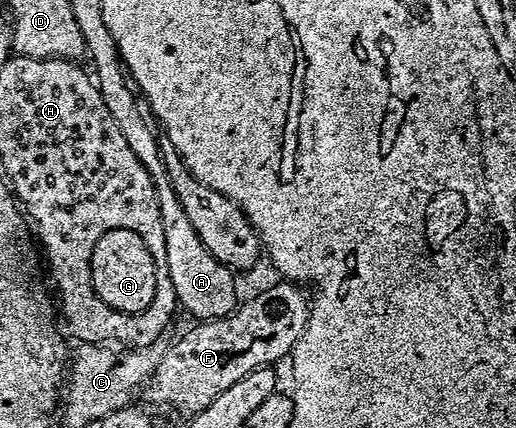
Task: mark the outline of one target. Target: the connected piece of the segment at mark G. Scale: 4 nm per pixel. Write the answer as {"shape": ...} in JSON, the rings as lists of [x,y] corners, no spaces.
{"shape":[[[126,230],[107,231],[94,244],[90,259],[91,285],[95,296],[111,309],[122,313],[137,314],[153,301],[156,280],[149,251],[136,232]]]}

